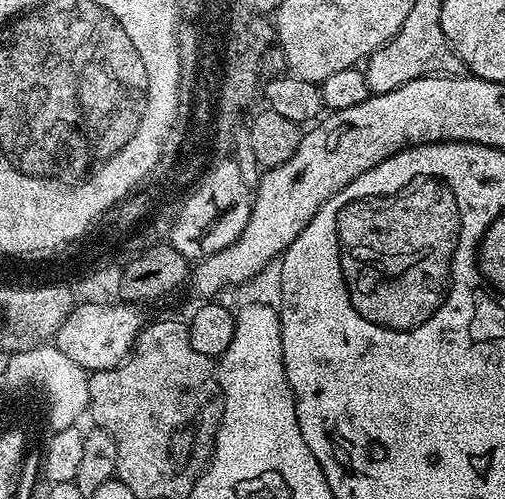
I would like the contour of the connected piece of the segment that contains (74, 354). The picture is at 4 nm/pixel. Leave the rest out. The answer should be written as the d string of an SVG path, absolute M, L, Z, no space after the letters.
M101 300L77 306L55 332L53 343L85 370L112 369L127 358L144 327L145 318L139 309L135 303L104 304Z

